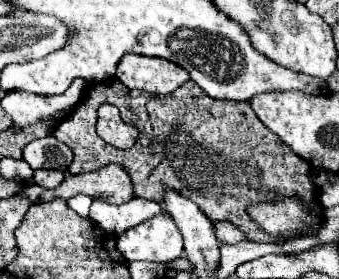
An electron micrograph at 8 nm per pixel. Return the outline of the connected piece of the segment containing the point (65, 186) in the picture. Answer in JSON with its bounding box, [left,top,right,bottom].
[20,164,134,204]

